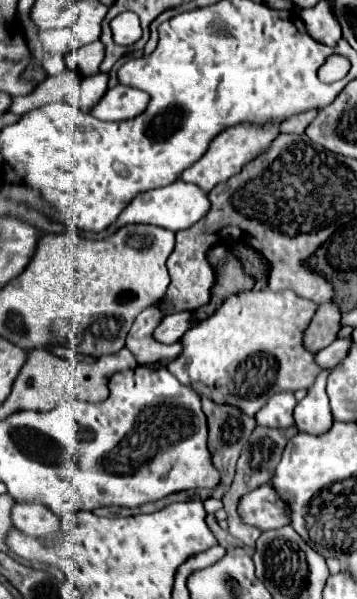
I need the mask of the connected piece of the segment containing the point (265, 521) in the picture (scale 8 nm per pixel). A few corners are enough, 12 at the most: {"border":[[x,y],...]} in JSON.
{"border":[[271,485],[239,501],[247,525],[279,529],[289,525],[289,507]]}

